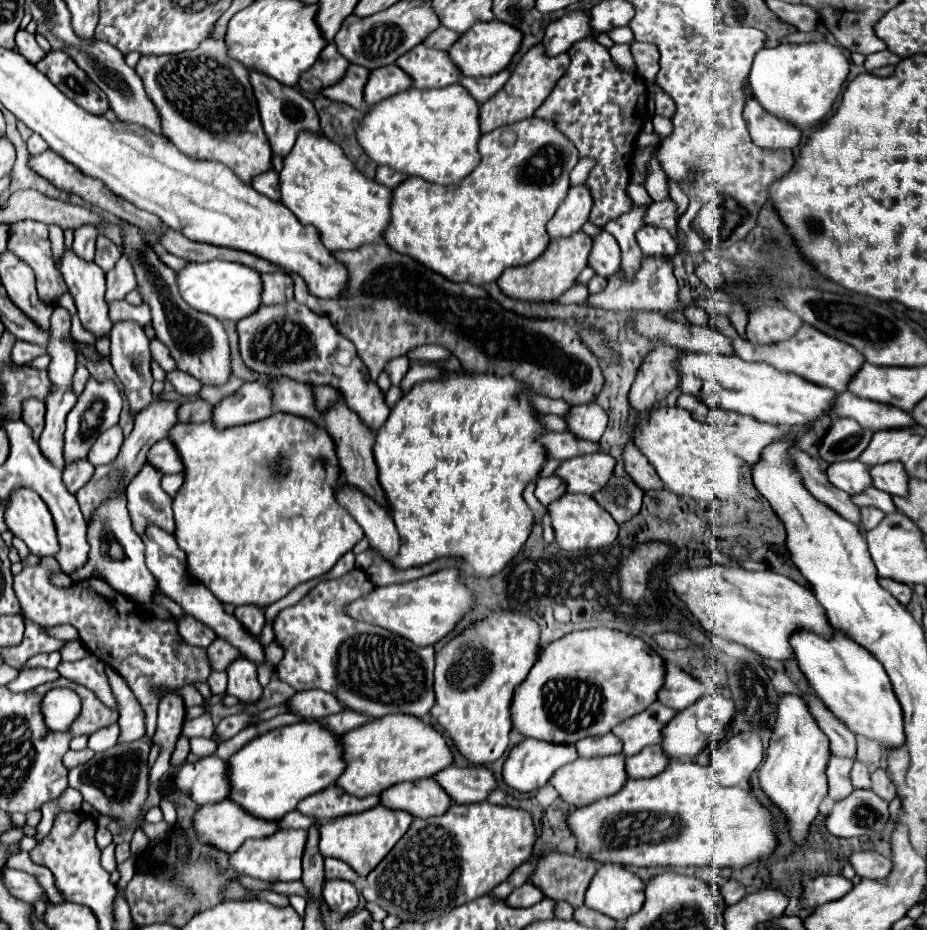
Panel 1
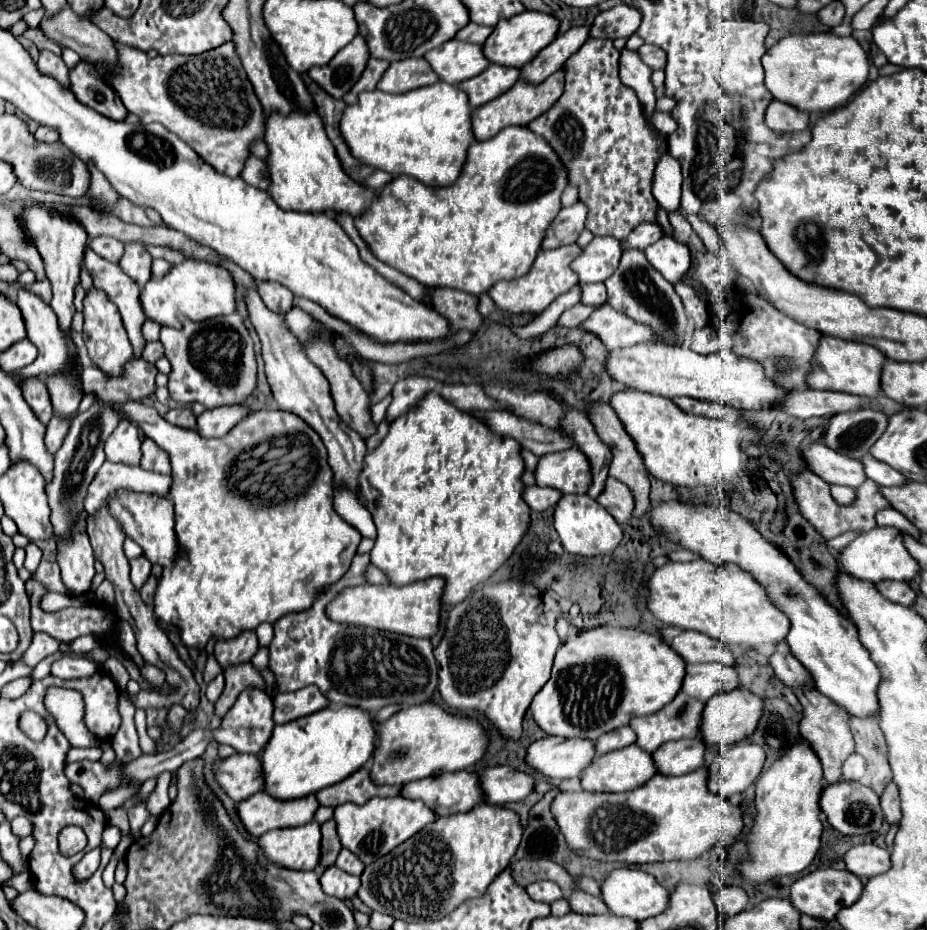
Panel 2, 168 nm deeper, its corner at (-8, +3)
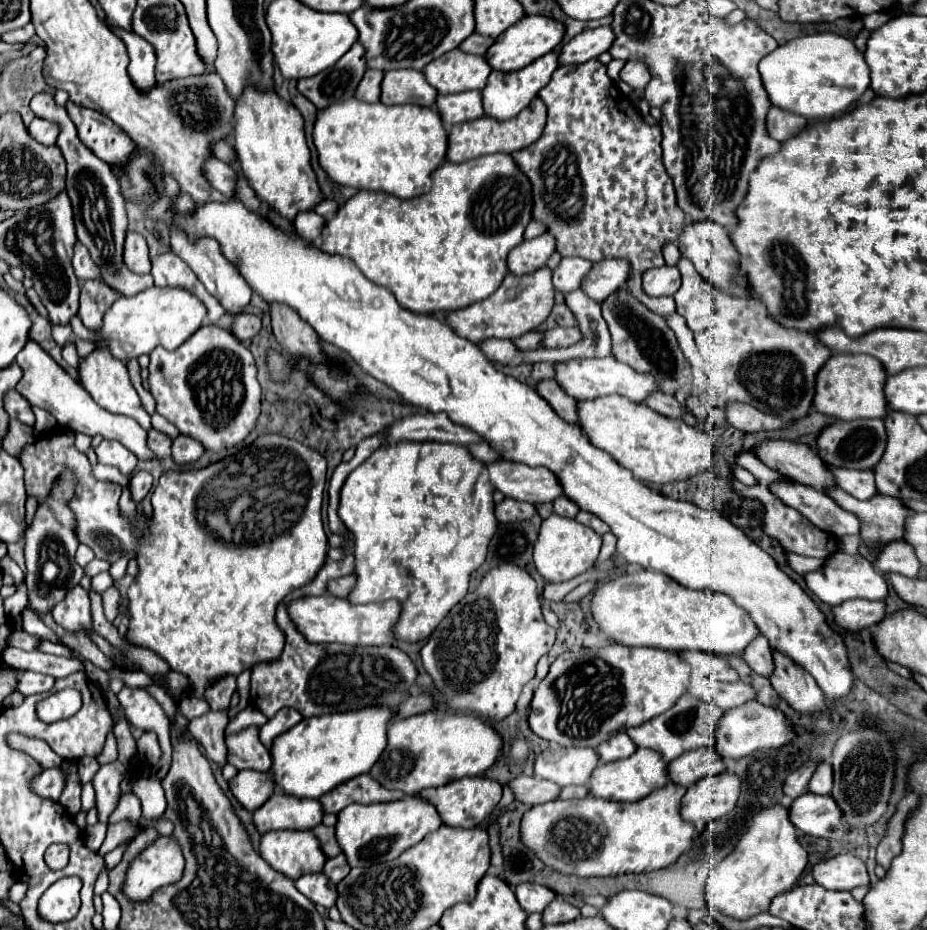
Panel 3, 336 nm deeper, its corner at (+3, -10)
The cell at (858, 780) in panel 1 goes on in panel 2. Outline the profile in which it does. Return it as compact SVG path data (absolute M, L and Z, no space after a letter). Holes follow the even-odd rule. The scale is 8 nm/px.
M852 754L844 762L844 780L862 780L866 774L866 758L860 754Z

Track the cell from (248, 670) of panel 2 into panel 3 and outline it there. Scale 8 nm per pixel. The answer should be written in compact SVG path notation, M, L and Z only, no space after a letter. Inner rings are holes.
M207 711L201 717L189 721L189 733L205 747L205 753L219 767L227 765L227 749L225 749L225 731L227 727L227 711Z

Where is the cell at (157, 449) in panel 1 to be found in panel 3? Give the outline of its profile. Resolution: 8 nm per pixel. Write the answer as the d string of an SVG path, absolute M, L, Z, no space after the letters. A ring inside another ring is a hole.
M139 471L139 473L135 473L135 477L129 481L131 497L133 497L135 503L141 503L141 499L149 493L151 483L153 483L153 479L151 479L151 475L149 475L147 471Z

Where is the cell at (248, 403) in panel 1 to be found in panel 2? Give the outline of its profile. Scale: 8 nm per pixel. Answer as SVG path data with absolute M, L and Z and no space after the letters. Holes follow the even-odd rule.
M232 404L232 406L224 406L224 408L212 408L198 416L196 430L204 438L222 438L224 434L230 432L232 426L236 426L248 414L250 414L248 404Z

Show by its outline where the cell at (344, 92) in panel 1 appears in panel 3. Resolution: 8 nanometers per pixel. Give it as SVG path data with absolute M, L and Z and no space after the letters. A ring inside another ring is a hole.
M367 69L363 81L357 87L355 97L361 99L361 101L365 101L365 103L377 103L379 97L381 97L381 81L383 81L383 75L385 73L381 73L377 69Z

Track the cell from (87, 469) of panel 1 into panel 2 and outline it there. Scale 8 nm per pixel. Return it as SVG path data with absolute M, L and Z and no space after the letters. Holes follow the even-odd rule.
M106 460L100 466L100 472L94 478L92 486L88 486L88 496L84 498L84 508L86 508L88 516L92 516L92 512L100 508L104 498L108 498L112 492L116 492L120 488L130 488L134 492L146 492L146 494L158 494L158 496L166 498L166 492L170 490L170 486L172 486L172 476L146 472L140 466L112 464Z

